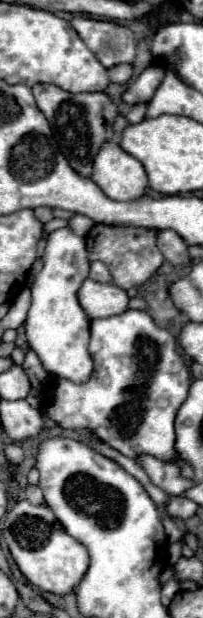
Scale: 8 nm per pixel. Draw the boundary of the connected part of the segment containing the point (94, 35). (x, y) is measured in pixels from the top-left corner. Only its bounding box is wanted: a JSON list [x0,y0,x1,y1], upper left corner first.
[72,16,136,68]

